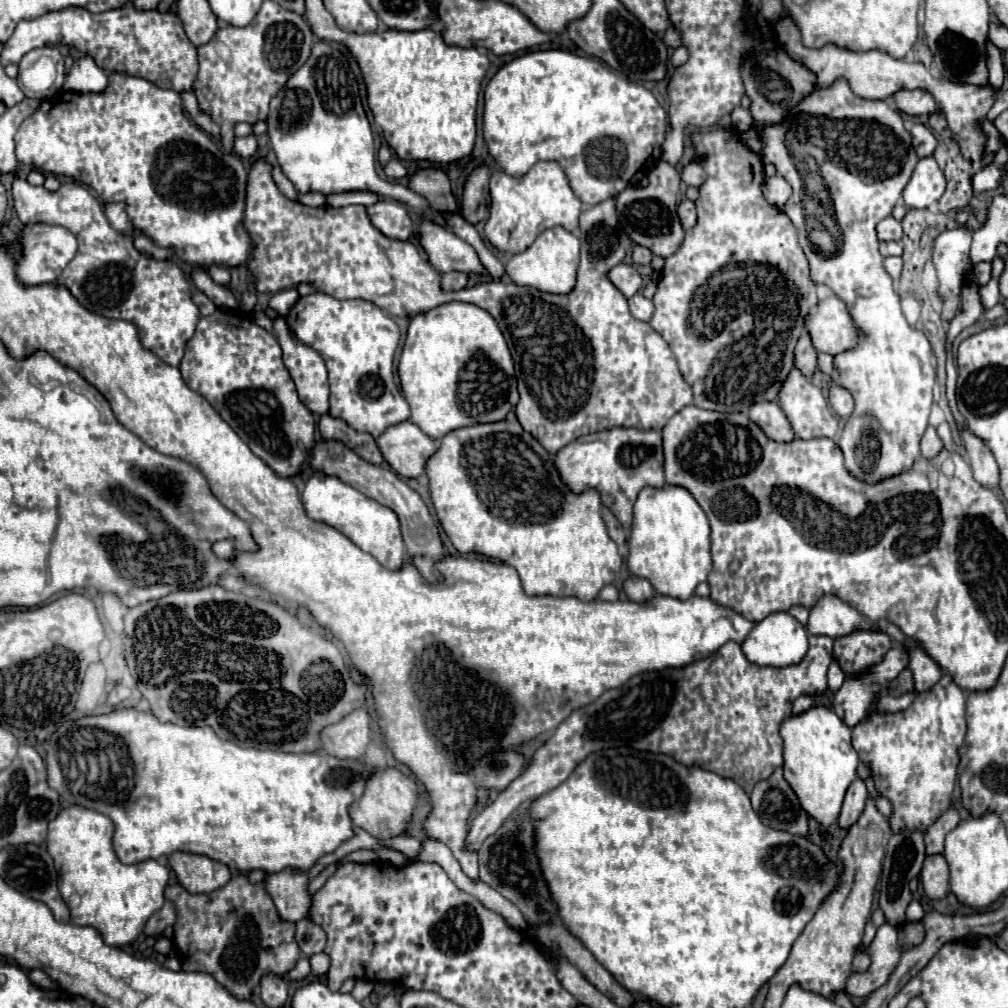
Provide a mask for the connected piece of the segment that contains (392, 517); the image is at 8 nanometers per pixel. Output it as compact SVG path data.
M316 471L304 491L302 491L302 503L314 521L324 521L326 525L336 527L340 533L344 533L350 541L354 541L362 551L374 555L384 567L388 569L400 569L404 563L404 543L400 535L400 523L392 509L380 505L378 501L366 497L364 493L356 491L354 487L342 483L338 477L324 475Z

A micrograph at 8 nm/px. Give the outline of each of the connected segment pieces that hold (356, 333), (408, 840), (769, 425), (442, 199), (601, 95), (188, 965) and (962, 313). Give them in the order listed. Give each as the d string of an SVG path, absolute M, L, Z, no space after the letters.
M326 293L304 295L286 315L290 331L308 347L318 351L328 369L330 415L346 421L356 431L378 437L386 427L410 417L410 407L392 377L394 351L400 329L380 307L362 299L334 299Z
M392 837L392 841L380 841L380 845L386 849L400 851L408 857L416 857L416 849L420 849L420 841L416 841L412 837Z
M760 401L752 405L752 409L748 409L748 417L752 423L760 425L760 429L774 441L794 439L794 431L776 401Z
M422 169L410 177L408 187L426 197L432 211L456 211L450 181L442 169Z
M550 49L547 51L536 50L534 53L526 53L522 57L516 57L512 63L504 65L490 79L490 83L486 85L486 91L484 91L484 139L486 139L488 151L496 159L498 167L504 173L512 175L512 177L522 177L538 161L556 161L566 171L566 177L568 177L568 183L570 183L574 195L582 203L586 203L586 205L596 205L600 201L606 201L610 197L616 197L616 193L620 193L622 189L626 189L632 183L636 183L636 179L638 179L636 175L644 169L644 165L648 163L648 159L654 159L654 153L660 153L660 147L664 143L666 129L668 129L668 115L666 115L666 111L660 107L660 103L656 101L656 97L648 89L644 89L642 85L636 85L636 83L630 83L630 81L618 77L608 65L604 65L598 59L578 57L578 55L570 53L570 51L560 49Z
M244 873L234 875L224 887L220 887L212 893L190 895L182 885L172 885L172 887L166 887L164 895L168 901L174 901L176 909L178 909L178 921L174 925L174 933L178 933L176 945L184 957L182 969L210 973L220 985L224 985L230 993L234 993L240 999L250 999L250 995L252 995L254 987L258 987L262 975L266 975L268 971L286 975L288 971L292 971L292 967L302 957L300 947L294 939L296 923L282 921L270 895L266 893L266 885L250 883Z
M970 281L970 283L964 285L964 289L961 290L961 303L962 309L958 311L958 315L948 325L948 343L952 343L954 337L960 335L962 329L966 329L972 323L976 323L982 317L982 313L984 313L984 305L980 301L976 283Z

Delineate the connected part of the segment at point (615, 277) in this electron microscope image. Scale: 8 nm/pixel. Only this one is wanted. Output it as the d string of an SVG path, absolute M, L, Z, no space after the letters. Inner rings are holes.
M620 263L608 273L608 277L624 293L624 297L632 297L642 289L642 277L638 275L638 271L632 265Z

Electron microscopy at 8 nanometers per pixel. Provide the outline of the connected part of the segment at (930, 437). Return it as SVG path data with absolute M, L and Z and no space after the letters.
M928 427L926 433L924 433L924 437L922 437L922 457L926 457L926 459L934 457L934 455L938 455L942 451L942 447L944 445L942 445L936 429Z

